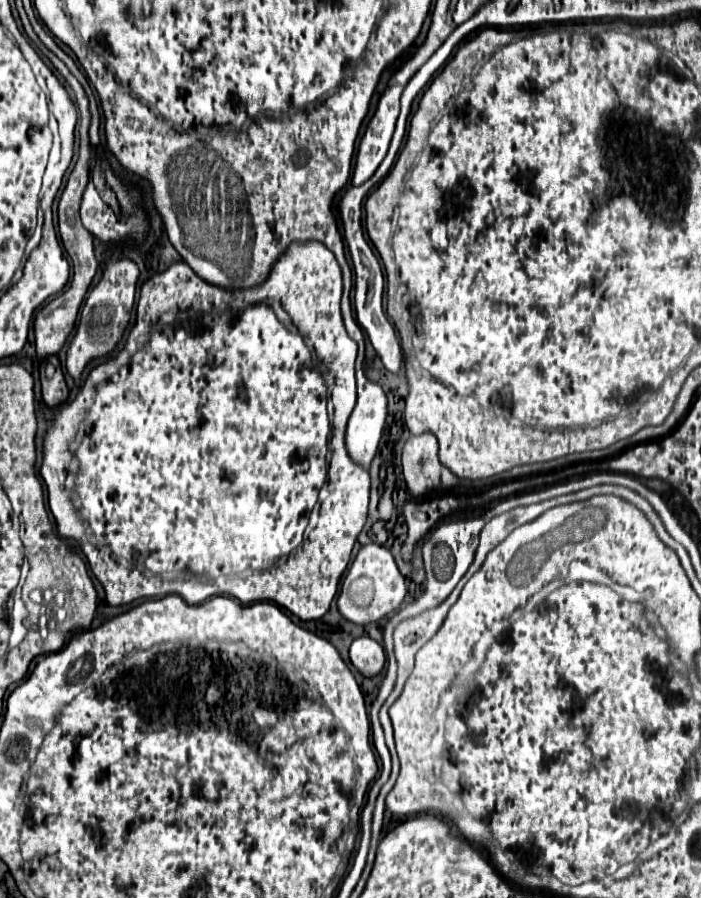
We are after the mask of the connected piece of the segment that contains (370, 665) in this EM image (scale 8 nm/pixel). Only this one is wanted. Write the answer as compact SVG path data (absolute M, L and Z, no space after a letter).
M362 635L362 637L354 639L354 643L350 647L350 661L358 669L360 675L376 677L384 669L386 655L384 655L384 649L380 643Z

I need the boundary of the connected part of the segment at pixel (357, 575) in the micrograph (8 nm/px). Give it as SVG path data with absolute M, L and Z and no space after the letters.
M370 543L358 551L354 563L350 565L342 581L338 609L344 619L356 625L370 625L384 617L392 617L392 613L400 609L404 597L406 597L406 583L404 583L402 573L398 571L398 565L392 553L382 545Z

